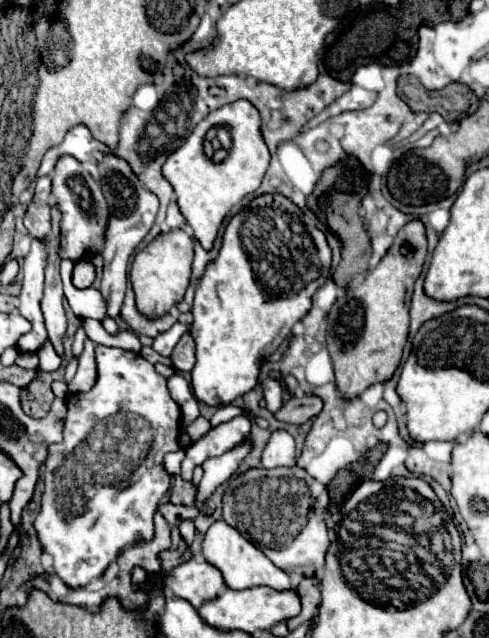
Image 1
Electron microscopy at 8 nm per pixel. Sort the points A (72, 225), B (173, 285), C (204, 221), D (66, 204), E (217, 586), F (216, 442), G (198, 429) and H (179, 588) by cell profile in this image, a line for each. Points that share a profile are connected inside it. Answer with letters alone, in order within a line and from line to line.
A D
B
C
E H
F
G

